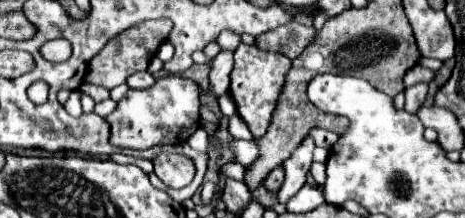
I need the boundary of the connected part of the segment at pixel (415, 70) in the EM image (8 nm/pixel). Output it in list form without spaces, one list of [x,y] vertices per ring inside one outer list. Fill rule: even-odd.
[[[416,65],[416,67],[412,67],[412,69],[406,73],[404,85],[410,87],[410,85],[416,85],[416,83],[430,83],[434,77],[436,77],[436,73],[434,73],[432,69],[426,69],[426,67],[422,67],[422,65]]]

